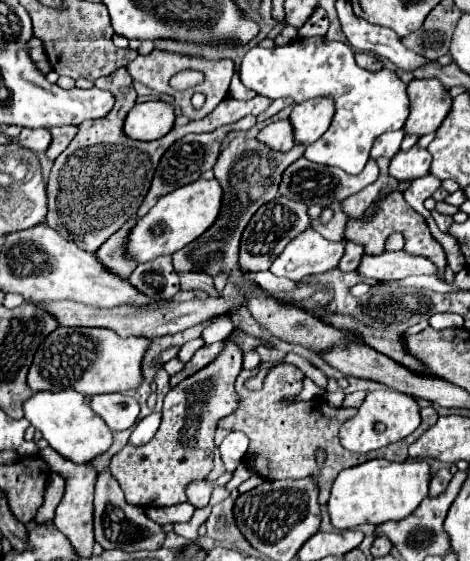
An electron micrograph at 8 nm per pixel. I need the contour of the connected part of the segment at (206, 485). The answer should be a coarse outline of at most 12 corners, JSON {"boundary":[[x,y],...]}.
{"boundary":[[232,473],[216,481],[192,481],[186,487],[188,503],[196,509],[208,505],[212,491]]}

